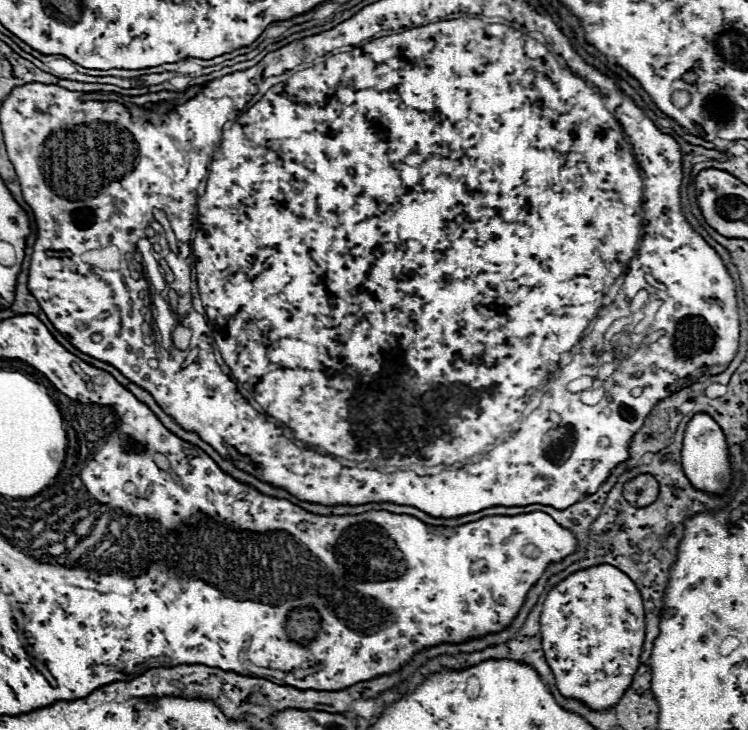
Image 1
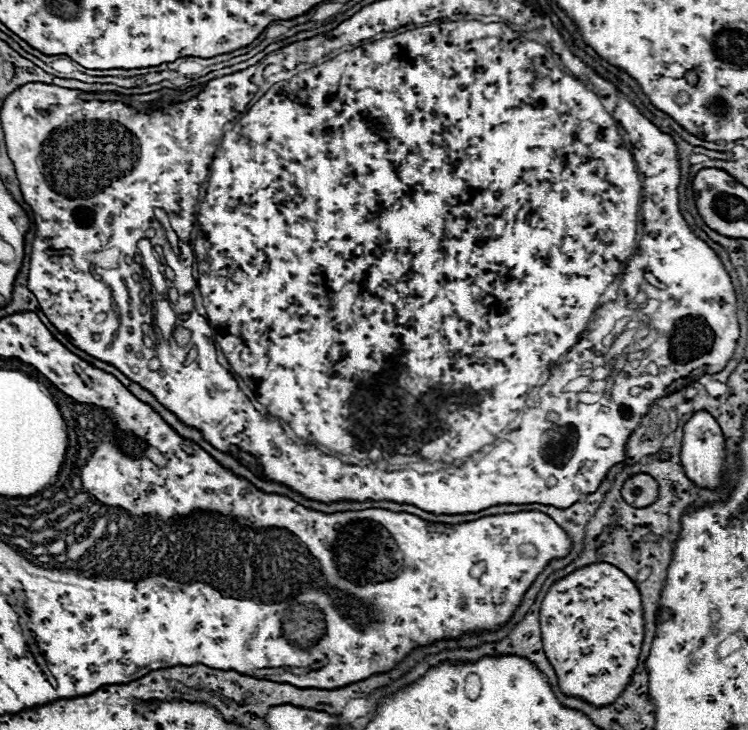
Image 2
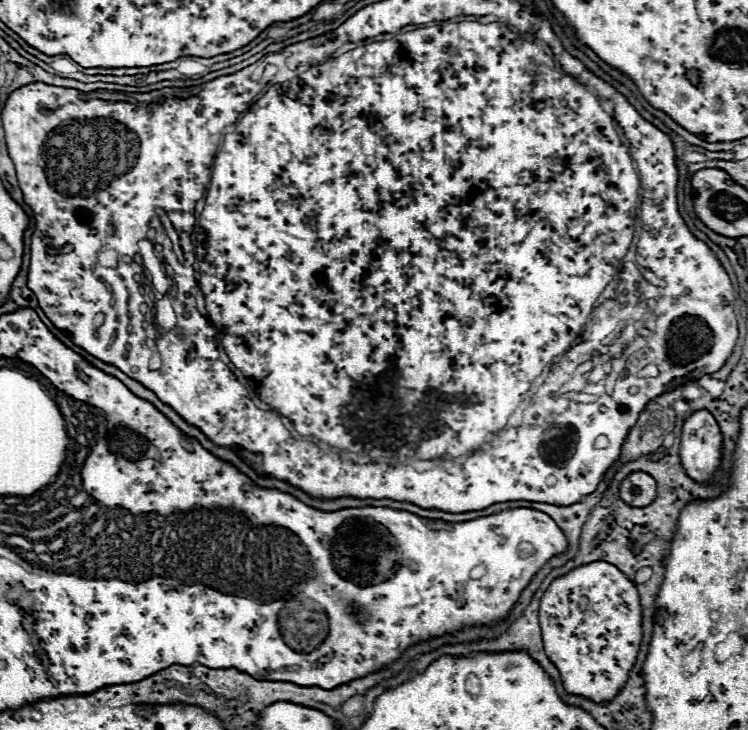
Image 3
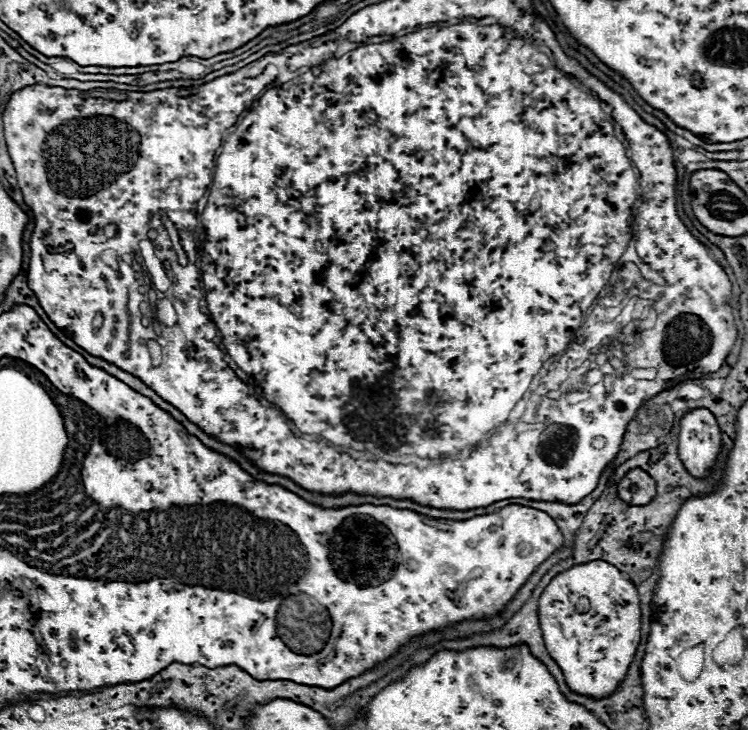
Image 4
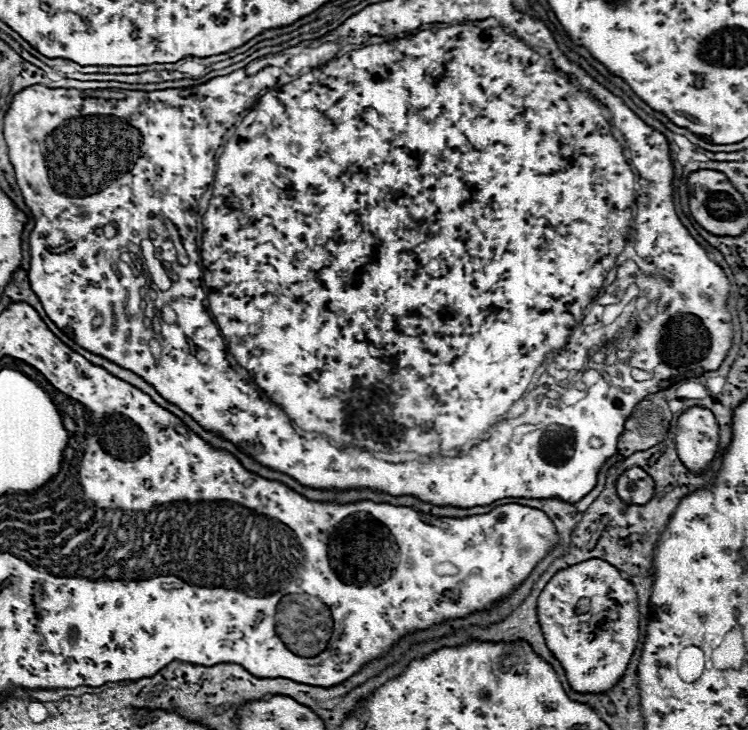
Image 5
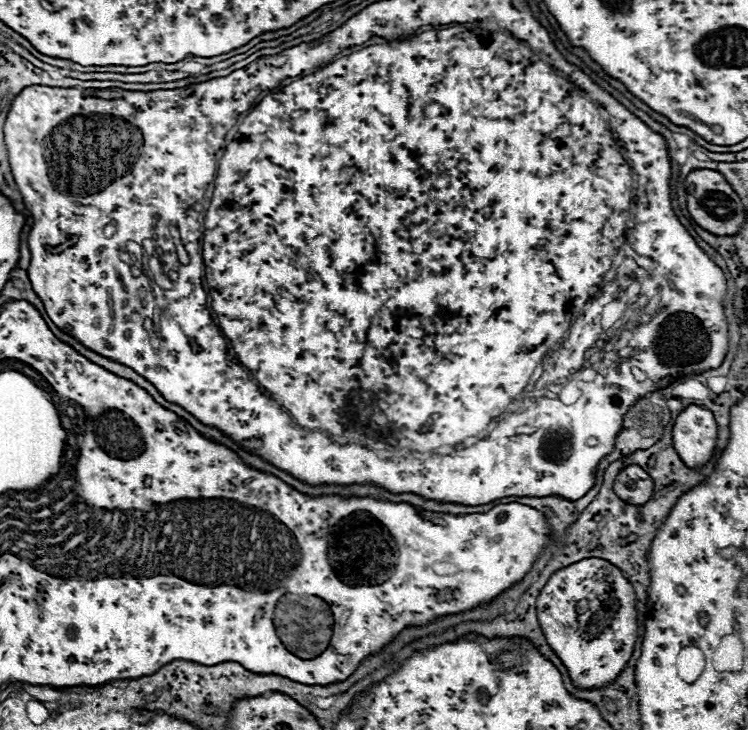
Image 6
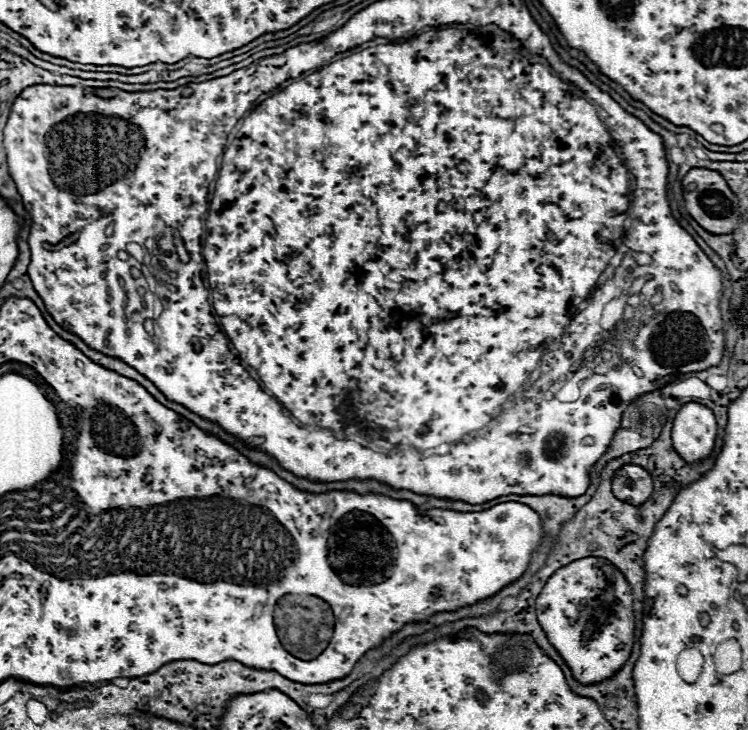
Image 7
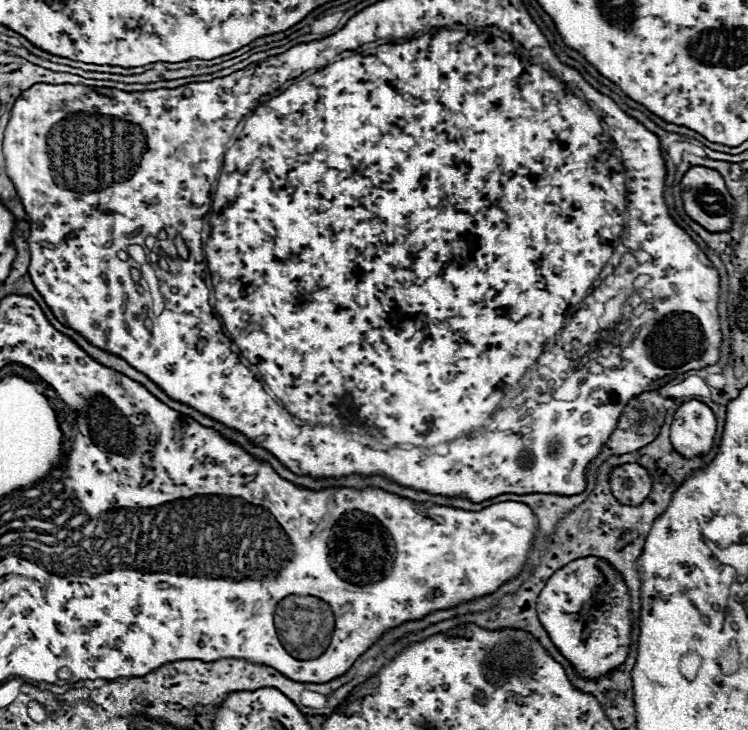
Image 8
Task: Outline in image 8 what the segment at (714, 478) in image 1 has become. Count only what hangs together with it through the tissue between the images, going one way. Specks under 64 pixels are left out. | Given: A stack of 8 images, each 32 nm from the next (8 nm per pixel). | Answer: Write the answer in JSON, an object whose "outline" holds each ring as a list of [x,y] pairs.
{"outline":[[[700,400],[682,402],[670,426],[670,440],[676,452],[686,458],[706,454],[716,434],[714,412]]]}

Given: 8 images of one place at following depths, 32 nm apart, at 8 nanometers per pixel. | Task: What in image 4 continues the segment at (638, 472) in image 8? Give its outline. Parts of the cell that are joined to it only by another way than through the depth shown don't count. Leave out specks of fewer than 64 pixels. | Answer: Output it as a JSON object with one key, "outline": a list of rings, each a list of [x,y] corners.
{"outline":[[[632,468],[618,482],[618,496],[632,506],[648,504],[654,498],[654,494],[656,494],[656,482],[640,468]]]}

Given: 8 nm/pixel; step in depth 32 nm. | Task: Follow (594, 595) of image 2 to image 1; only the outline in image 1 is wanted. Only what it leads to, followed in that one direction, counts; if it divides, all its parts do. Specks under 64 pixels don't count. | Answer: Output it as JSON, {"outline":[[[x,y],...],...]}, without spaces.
{"outline":[[[598,564],[570,574],[548,592],[540,614],[540,626],[544,656],[554,672],[558,690],[566,698],[582,700],[594,710],[610,708],[622,698],[622,692],[632,684],[634,672],[640,664],[638,660],[644,642],[642,598],[636,584],[624,572],[610,564]]]}

